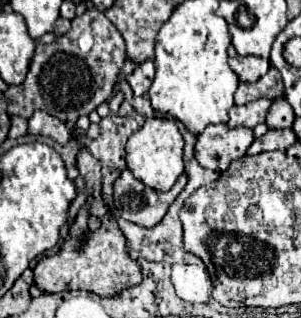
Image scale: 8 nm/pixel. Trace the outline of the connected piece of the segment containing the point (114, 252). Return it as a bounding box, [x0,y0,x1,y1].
[35,145,143,297]

